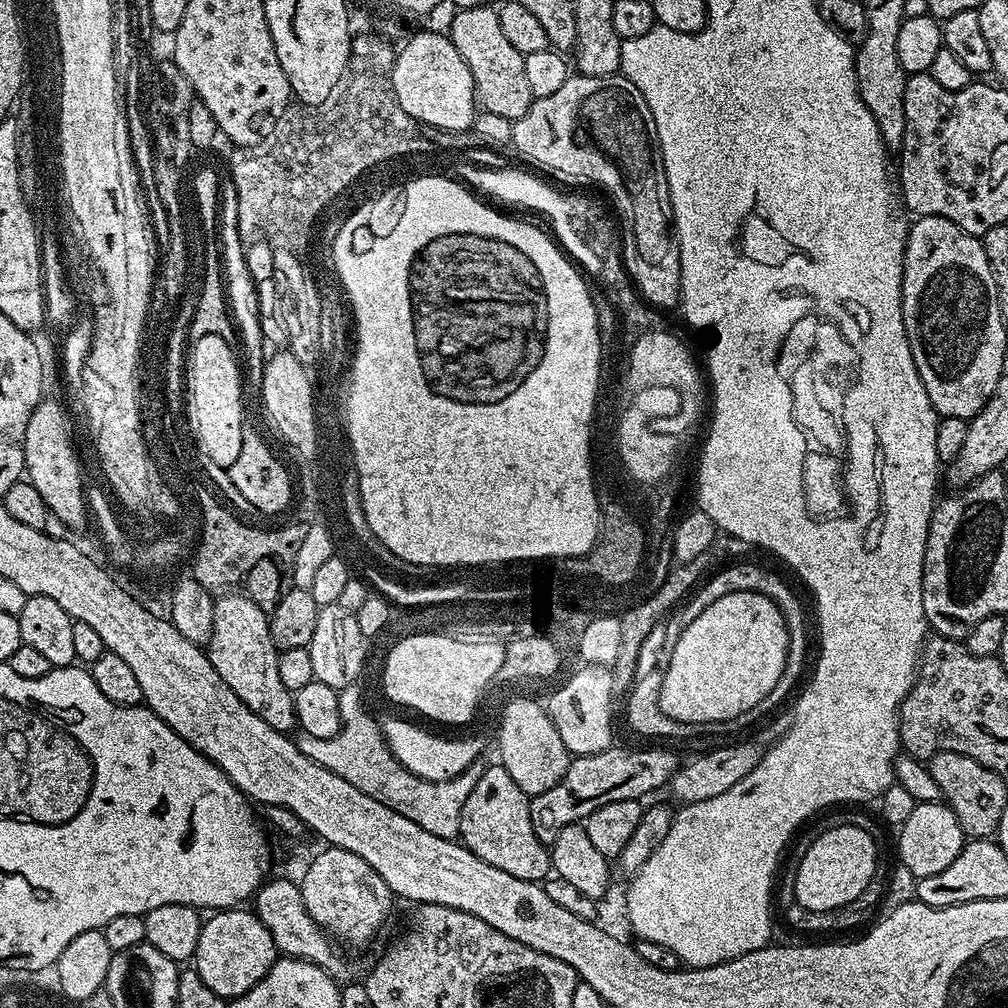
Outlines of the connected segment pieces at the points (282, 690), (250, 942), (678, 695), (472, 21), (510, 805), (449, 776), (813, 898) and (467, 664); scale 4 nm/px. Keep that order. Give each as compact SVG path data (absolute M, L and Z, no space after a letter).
M221 595L214 603L212 637L206 651L222 682L226 682L226 686L230 686L230 690L234 690L234 694L238 694L238 698L242 698L262 722L288 734L298 724L296 706L293 693L282 682L282 674L278 674L278 649L272 641L268 618L269 613L263 612L248 596Z
M237 906L209 915L212 917L209 920L207 917L201 923L198 934L195 970L202 982L206 982L210 990L214 990L214 994L225 998L235 998L249 992L278 958L270 930L262 926L255 911L243 912L244 910Z
M735 592L718 598L682 630L660 687L662 710L678 722L726 722L746 714L778 686L788 661L788 627L770 598Z
M491 6L462 8L455 15L450 39L458 54L462 54L466 66L470 66L479 105L485 111L499 114L507 120L517 120L532 106L534 97L530 81L526 79L524 55L514 50L506 34L502 34L502 22L498 22L497 9Z
M499 762L489 763L485 767L482 778L466 798L466 806L462 806L462 822L460 823L459 839L482 862L490 866L498 866L498 870L506 870L506 874L514 874L514 878L543 882L549 879L552 872L552 854L549 845L543 844L534 834L534 822L530 822L530 797L510 778L510 774Z
M382 716L379 724L396 760L414 775L430 781L452 780L476 762L486 748L486 740L482 736L444 738L428 732L400 716Z
M838 825L810 841L808 849L798 862L794 878L796 904L811 912L836 912L842 906L853 904L873 884L876 877L876 850L878 844L868 830L858 825Z
M436 632L404 636L388 652L388 661L384 664L384 692L394 703L413 708L432 720L464 724L475 714L480 695L487 690L488 683L497 679L504 650L505 645L496 638L458 642Z

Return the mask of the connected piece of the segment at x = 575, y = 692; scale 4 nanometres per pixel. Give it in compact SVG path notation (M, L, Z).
M584 666L581 672L576 672L549 700L546 700L548 715L551 716L566 750L573 756L598 754L602 750L613 747L612 740L612 673L604 666Z

